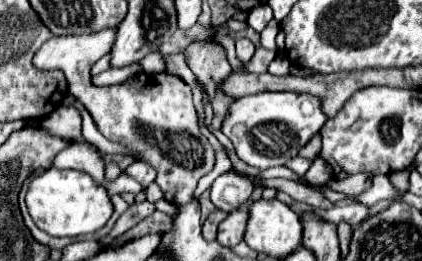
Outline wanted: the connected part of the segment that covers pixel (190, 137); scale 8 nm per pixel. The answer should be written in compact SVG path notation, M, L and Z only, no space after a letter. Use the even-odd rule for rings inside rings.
M116 28L84 36L54 36L34 56L34 66L40 70L62 70L68 80L68 92L74 94L80 104L90 112L98 130L114 142L138 152L148 164L158 170L158 186L164 198L176 206L192 202L198 180L208 174L216 164L216 152L206 136L202 136L196 122L196 108L192 104L192 90L178 76L160 72L140 72L120 84L92 86L90 68L94 62L110 52L116 40ZM110 96L110 98L108 98ZM158 102L158 106L156 106Z

